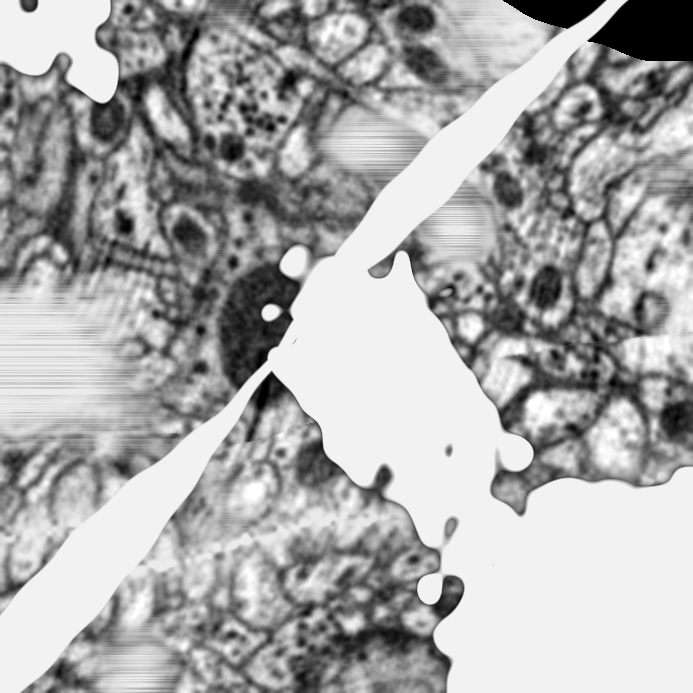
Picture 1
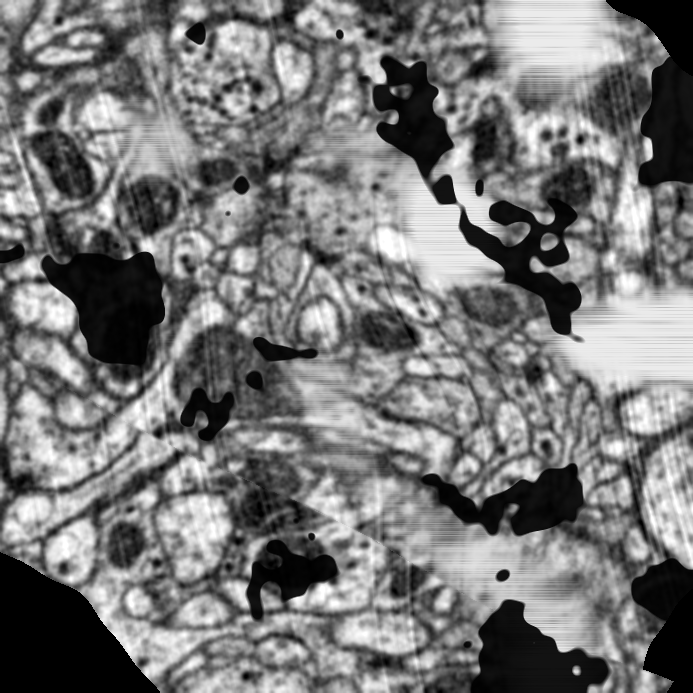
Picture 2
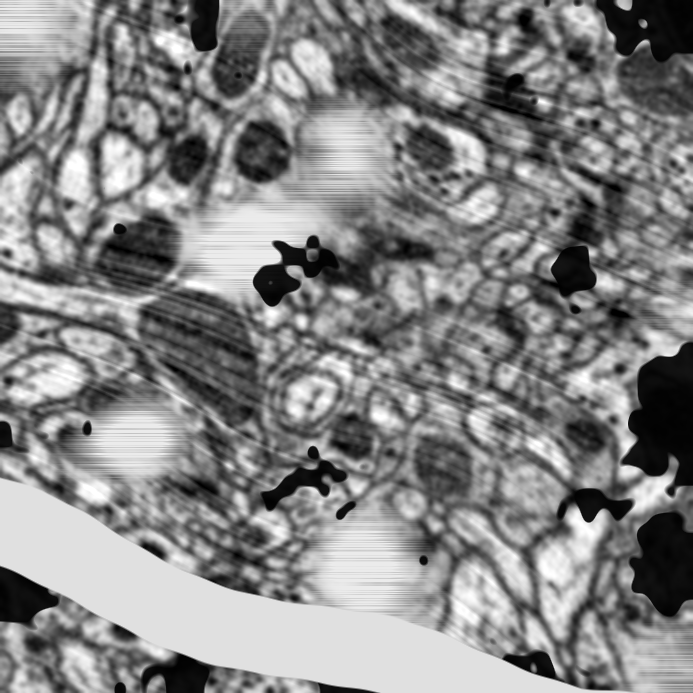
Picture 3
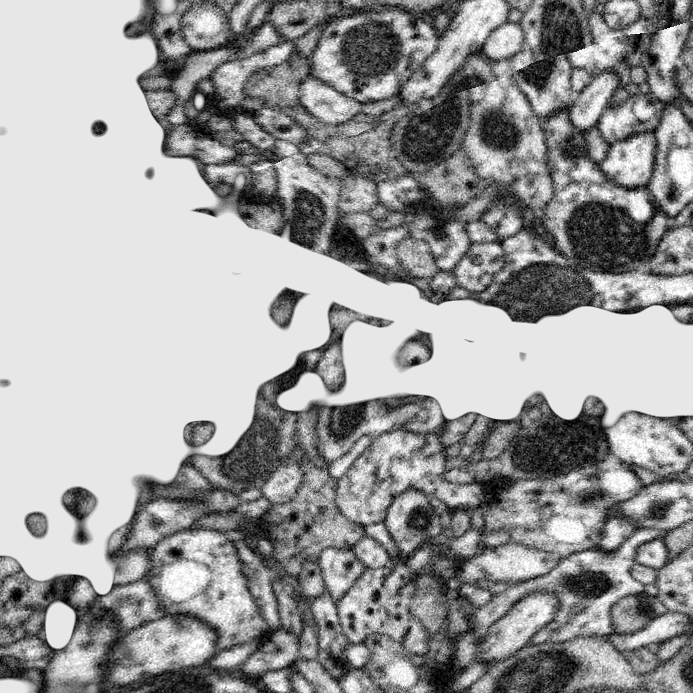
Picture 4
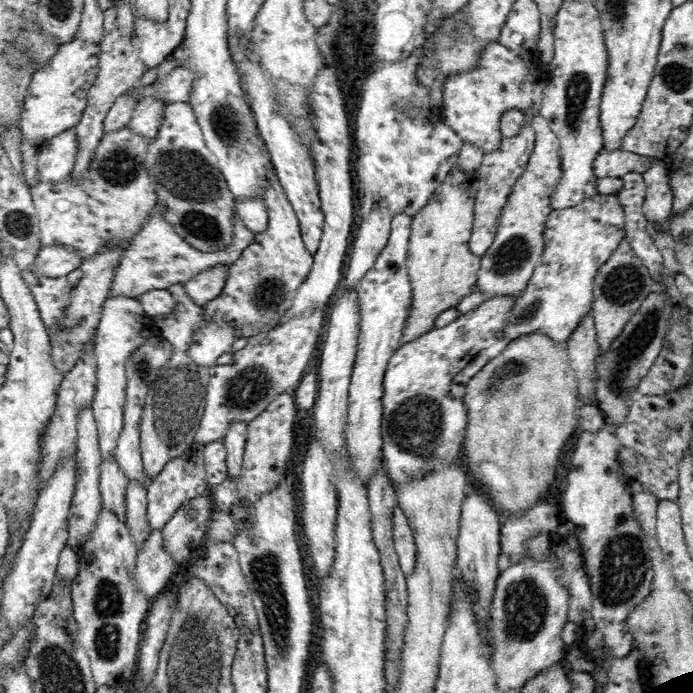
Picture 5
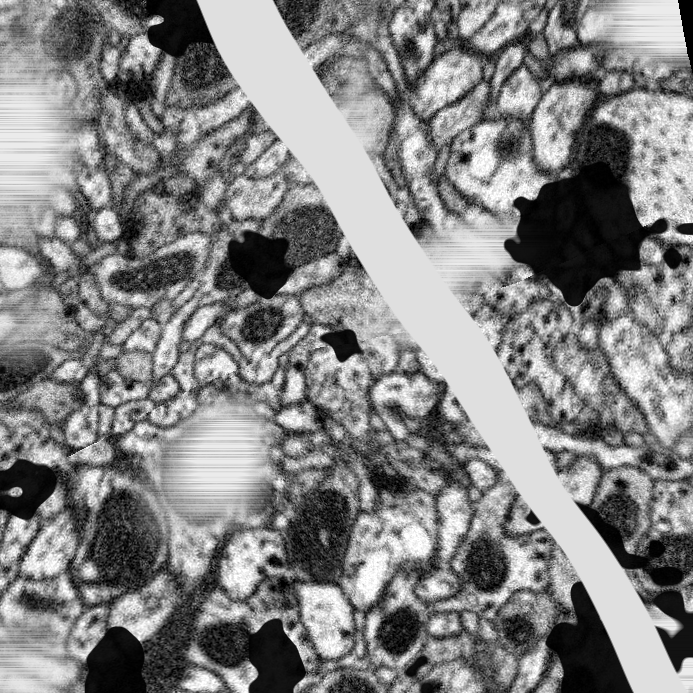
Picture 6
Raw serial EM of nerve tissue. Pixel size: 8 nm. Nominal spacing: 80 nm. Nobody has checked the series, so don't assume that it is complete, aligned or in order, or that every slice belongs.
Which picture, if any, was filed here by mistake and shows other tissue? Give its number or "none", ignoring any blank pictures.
5

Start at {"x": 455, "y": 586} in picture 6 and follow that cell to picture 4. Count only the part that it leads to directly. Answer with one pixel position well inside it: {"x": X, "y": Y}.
{"x": 617, "y": 528}

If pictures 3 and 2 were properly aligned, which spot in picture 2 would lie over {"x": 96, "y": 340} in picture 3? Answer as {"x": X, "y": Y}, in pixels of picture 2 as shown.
{"x": 192, "y": 468}

